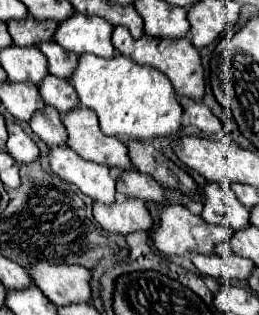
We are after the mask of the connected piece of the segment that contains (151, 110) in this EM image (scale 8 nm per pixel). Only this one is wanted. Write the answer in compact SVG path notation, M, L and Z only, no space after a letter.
M92 54L80 56L78 68L72 76L72 86L80 104L96 112L100 130L108 136L118 136L124 142L150 142L172 136L182 128L182 106L170 80L162 72L134 64L122 54L116 54L114 58Z

